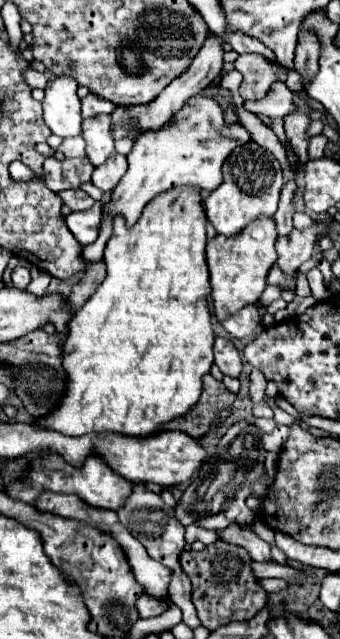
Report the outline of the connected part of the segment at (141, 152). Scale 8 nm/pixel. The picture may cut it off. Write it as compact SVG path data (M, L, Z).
M208 95L190 97L186 105L174 113L170 123L154 133L142 133L138 143L134 143L128 153L128 171L114 189L106 211L110 215L122 213L128 225L134 225L148 201L170 187L198 185L202 191L210 193L222 183L222 163L238 147L250 143L252 137L246 127L236 123L226 123L224 111Z

